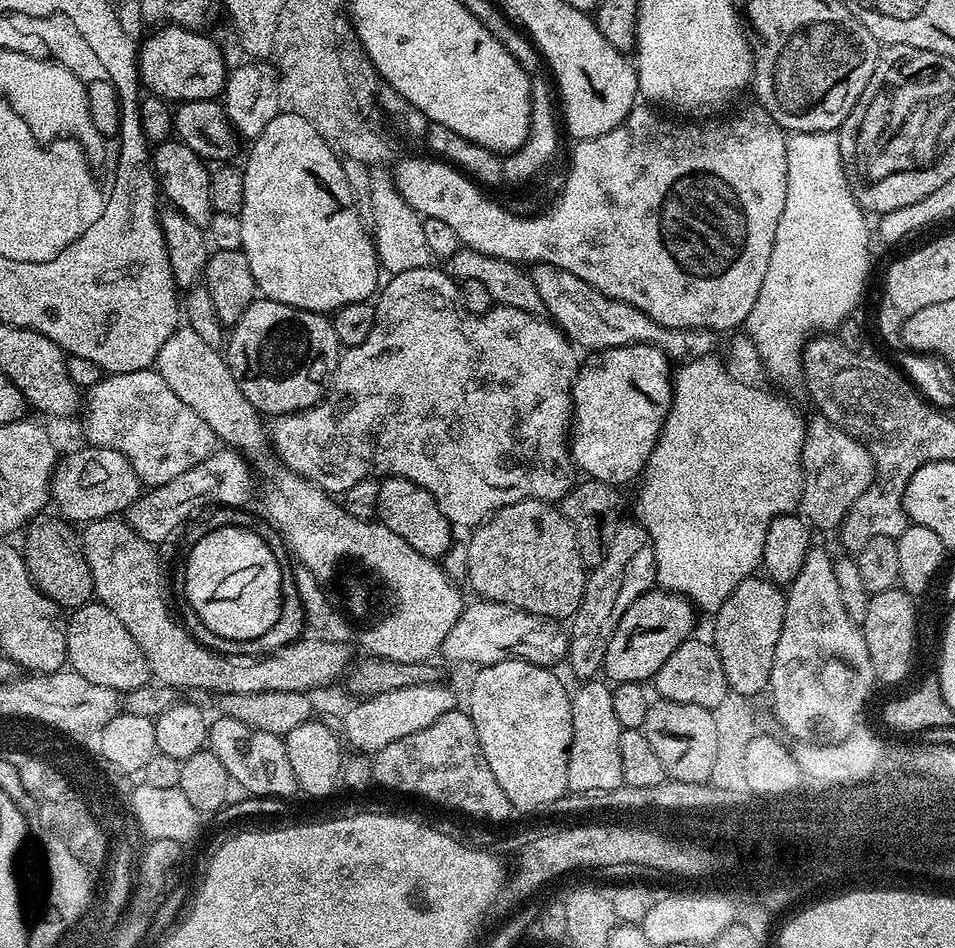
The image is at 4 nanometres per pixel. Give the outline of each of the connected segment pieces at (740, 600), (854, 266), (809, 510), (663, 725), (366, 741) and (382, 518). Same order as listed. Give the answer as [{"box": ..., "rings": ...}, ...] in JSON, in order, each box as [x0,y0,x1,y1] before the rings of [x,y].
[{"box":[710,578,786,697],"rings":[[[749,578],[728,595],[722,606],[714,614],[716,629],[710,635],[711,643],[716,646],[718,658],[722,658],[722,668],[726,670],[728,687],[742,696],[758,697],[760,691],[768,688],[768,679],[774,666],[774,650],[778,646],[778,634],[782,634],[782,618],[786,614],[786,592],[774,581],[761,578]]]},{"box":[742,132,872,376],"rings":[[[793,132],[786,139],[786,206],[778,218],[778,234],[774,234],[774,250],[770,250],[770,266],[758,302],[744,319],[742,328],[760,355],[760,363],[776,376],[796,376],[802,372],[804,345],[817,334],[828,334],[856,312],[867,286],[868,267],[872,256],[868,253],[868,220],[858,206],[848,185],[842,166],[840,137],[836,132]]]},{"box":[798,416,872,530],"rings":[[[813,416],[804,429],[804,445],[800,455],[804,487],[800,490],[798,508],[803,519],[813,529],[836,530],[843,524],[850,506],[854,506],[854,502],[862,498],[862,494],[872,484],[872,456],[866,445],[843,432],[836,424],[830,424],[825,416]]]},{"box":[642,699,718,783],"rings":[[[655,699],[648,705],[646,722],[642,731],[657,751],[669,779],[702,783],[713,776],[718,756],[718,731],[712,710],[693,703],[670,702]]]},{"box":[342,682,457,754],"rings":[[[444,682],[390,690],[386,694],[361,699],[359,704],[360,708],[353,710],[352,717],[349,720],[347,717],[343,721],[342,736],[347,743],[349,740],[353,744],[353,749],[365,754],[378,753],[386,746],[390,746],[390,742],[406,738],[406,734],[418,734],[418,730],[426,730],[430,722],[438,722],[442,714],[457,707],[455,694],[444,685]]]},{"box":[376,476,454,558],"rings":[[[389,476],[379,481],[376,516],[379,523],[385,524],[398,538],[410,542],[418,554],[433,558],[442,558],[454,542],[454,526],[438,510],[438,502],[422,486],[410,482],[401,476]]]}]

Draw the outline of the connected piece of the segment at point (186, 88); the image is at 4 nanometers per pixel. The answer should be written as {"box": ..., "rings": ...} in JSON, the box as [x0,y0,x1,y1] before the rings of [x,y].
{"box":[138,26,230,102],"rings":[[[160,26],[155,29],[156,32],[153,36],[145,35],[140,45],[140,51],[138,53],[138,67],[140,70],[140,79],[143,87],[147,89],[151,95],[160,96],[164,102],[170,102],[170,100],[176,100],[175,102],[183,102],[186,100],[216,100],[217,97],[223,93],[224,83],[228,81],[228,74],[230,71],[229,65],[224,65],[224,56],[220,53],[220,48],[211,40],[208,36],[203,36],[203,31],[193,30],[191,28],[178,28],[175,26]]]}

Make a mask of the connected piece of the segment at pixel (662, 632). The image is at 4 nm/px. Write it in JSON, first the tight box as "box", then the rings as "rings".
{"box":[603,590,698,685],"rings":[[[653,590],[642,594],[631,604],[630,610],[622,614],[622,622],[618,622],[614,638],[610,638],[603,675],[613,685],[651,681],[662,662],[666,662],[666,658],[670,658],[670,654],[674,654],[674,650],[678,650],[678,646],[693,635],[696,616],[698,612],[692,601],[676,592]]]}

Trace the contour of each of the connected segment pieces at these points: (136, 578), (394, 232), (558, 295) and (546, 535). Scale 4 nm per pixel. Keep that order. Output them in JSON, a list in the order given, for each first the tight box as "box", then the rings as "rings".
[{"box":[82,518,350,694],"rings":[[[120,518],[93,520],[82,528],[84,557],[90,566],[95,599],[113,612],[142,648],[151,675],[171,688],[197,688],[200,692],[254,694],[255,692],[306,692],[324,688],[343,677],[350,667],[347,643],[339,639],[301,638],[282,646],[269,656],[253,658],[246,654],[223,656],[211,652],[172,617],[164,597],[164,572],[160,569],[157,549],[142,539],[127,522]]]},{"box":[370,168,434,274],"rings":[[[384,168],[371,169],[370,178],[370,206],[374,210],[374,218],[370,222],[370,235],[376,245],[376,257],[380,259],[380,267],[385,273],[395,274],[427,268],[433,263],[434,257],[426,244],[422,232],[422,217],[415,212],[398,194],[394,186],[394,176]]]},{"box":[530,264,718,362],"rings":[[[533,264],[530,268],[530,275],[535,288],[538,289],[538,294],[542,297],[547,315],[556,327],[576,345],[577,349],[594,353],[627,344],[652,344],[655,348],[663,350],[669,361],[677,362],[676,360],[684,360],[687,356],[706,355],[711,350],[712,343],[718,340],[717,333],[710,332],[706,328],[667,328],[662,326],[658,322],[654,322],[654,318],[642,314],[642,310],[602,294],[590,282],[582,282],[582,278],[578,278],[578,274],[574,274],[570,270],[562,270],[553,264]]]},{"box":[466,500,588,622],"rings":[[[546,500],[514,502],[488,517],[469,536],[472,537],[467,537],[466,540],[470,554],[467,583],[472,584],[479,599],[493,600],[499,604],[512,604],[522,611],[548,616],[559,622],[564,620],[563,616],[565,618],[575,616],[582,602],[582,594],[588,578],[582,558],[578,554],[574,530],[559,507],[553,506]]]}]

